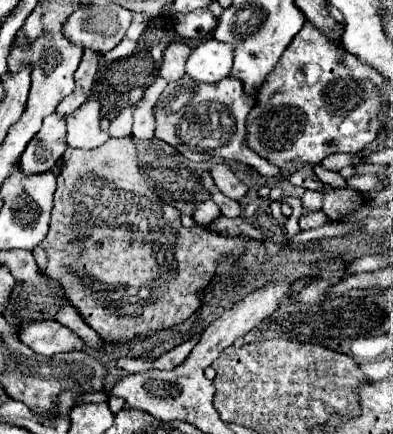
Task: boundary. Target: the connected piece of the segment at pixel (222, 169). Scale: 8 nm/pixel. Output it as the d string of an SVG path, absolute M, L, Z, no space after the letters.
M218 162L218 164L212 164L210 168L210 174L214 178L214 182L218 184L218 188L232 200L240 200L246 192L246 184L242 184L236 174L232 172L232 168L226 164L226 162Z

